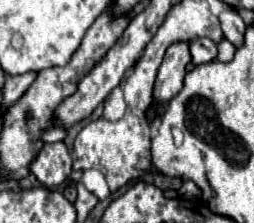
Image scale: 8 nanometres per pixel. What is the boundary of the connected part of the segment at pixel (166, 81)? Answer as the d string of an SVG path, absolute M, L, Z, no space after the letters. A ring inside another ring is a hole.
M174 43L168 47L166 57L158 69L156 85L154 85L154 101L152 109L148 109L148 121L160 115L160 109L182 89L184 71L190 63L188 43Z

